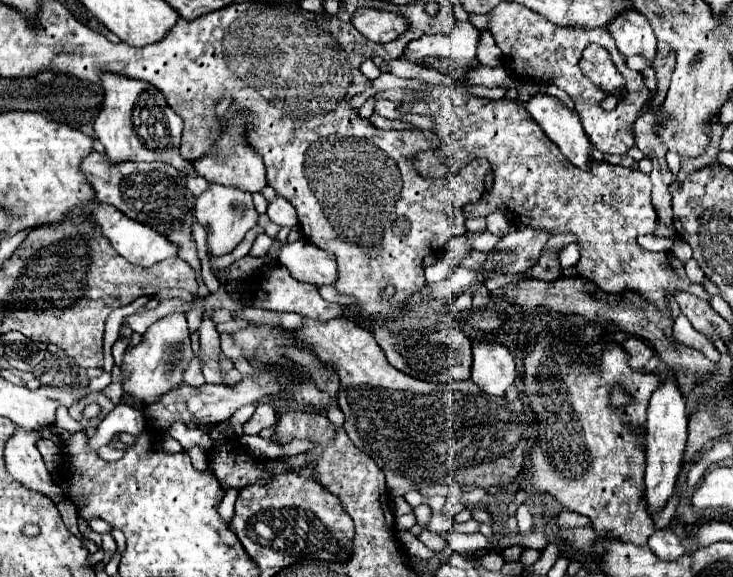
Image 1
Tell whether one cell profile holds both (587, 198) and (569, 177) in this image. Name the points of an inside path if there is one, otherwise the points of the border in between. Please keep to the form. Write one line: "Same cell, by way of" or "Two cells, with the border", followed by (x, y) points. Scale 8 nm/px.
Same cell, by way of (589, 195), (570, 183)

